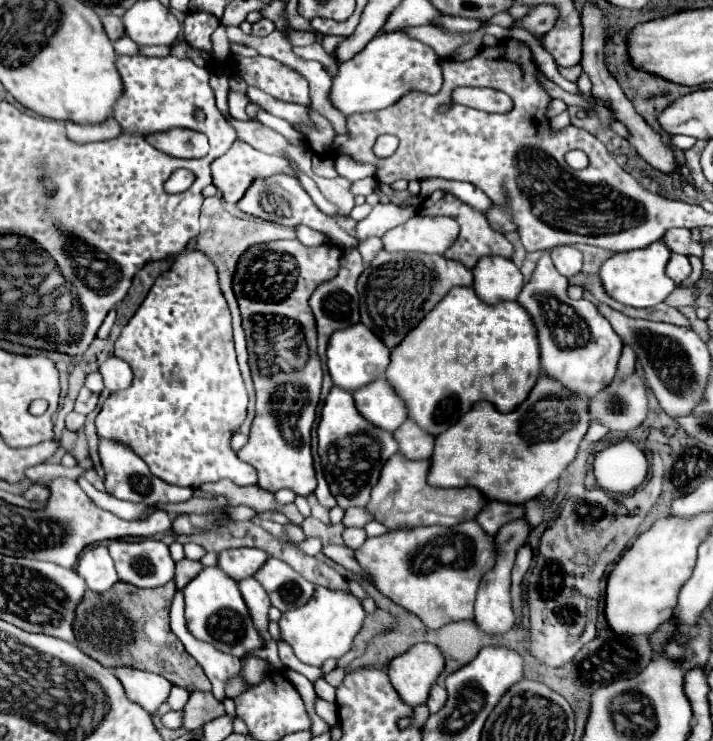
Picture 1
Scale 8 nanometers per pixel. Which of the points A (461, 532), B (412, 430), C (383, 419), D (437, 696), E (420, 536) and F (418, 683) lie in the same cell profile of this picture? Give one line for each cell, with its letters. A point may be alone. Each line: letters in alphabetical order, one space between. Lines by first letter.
A E
B
C
D
F

